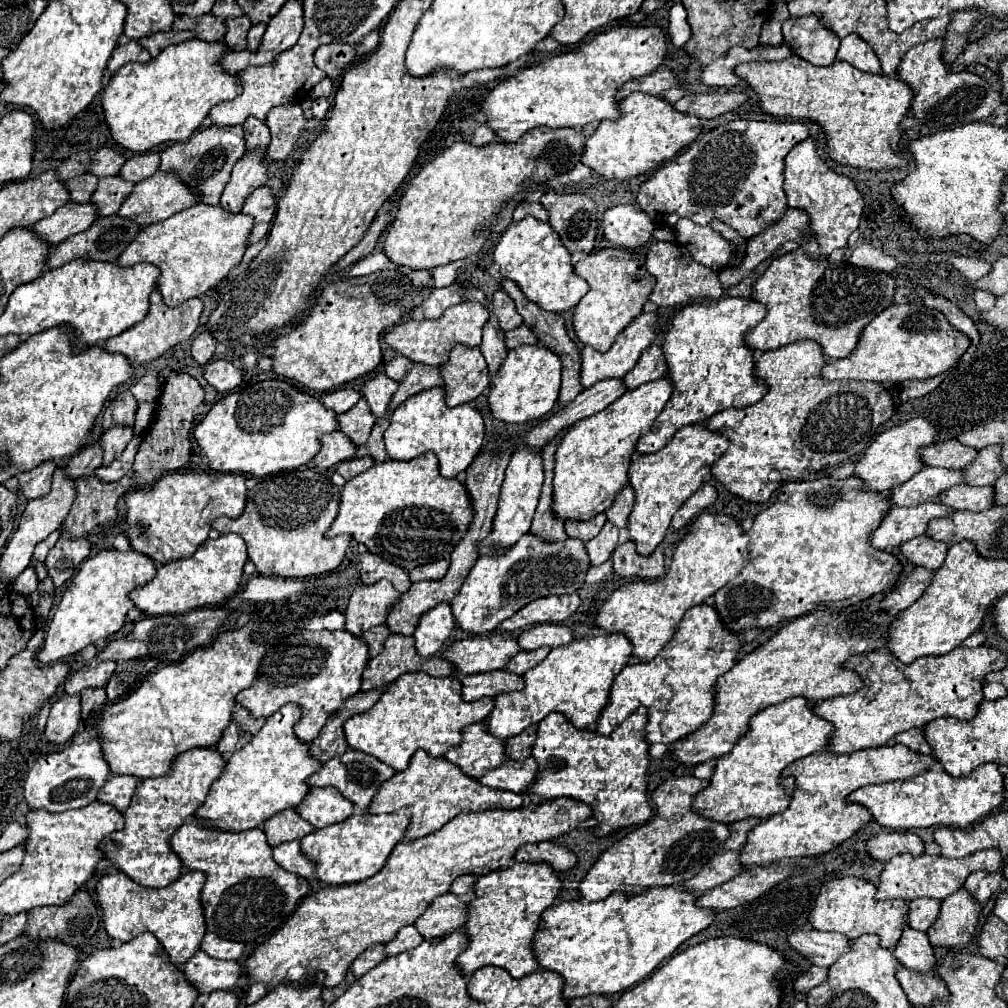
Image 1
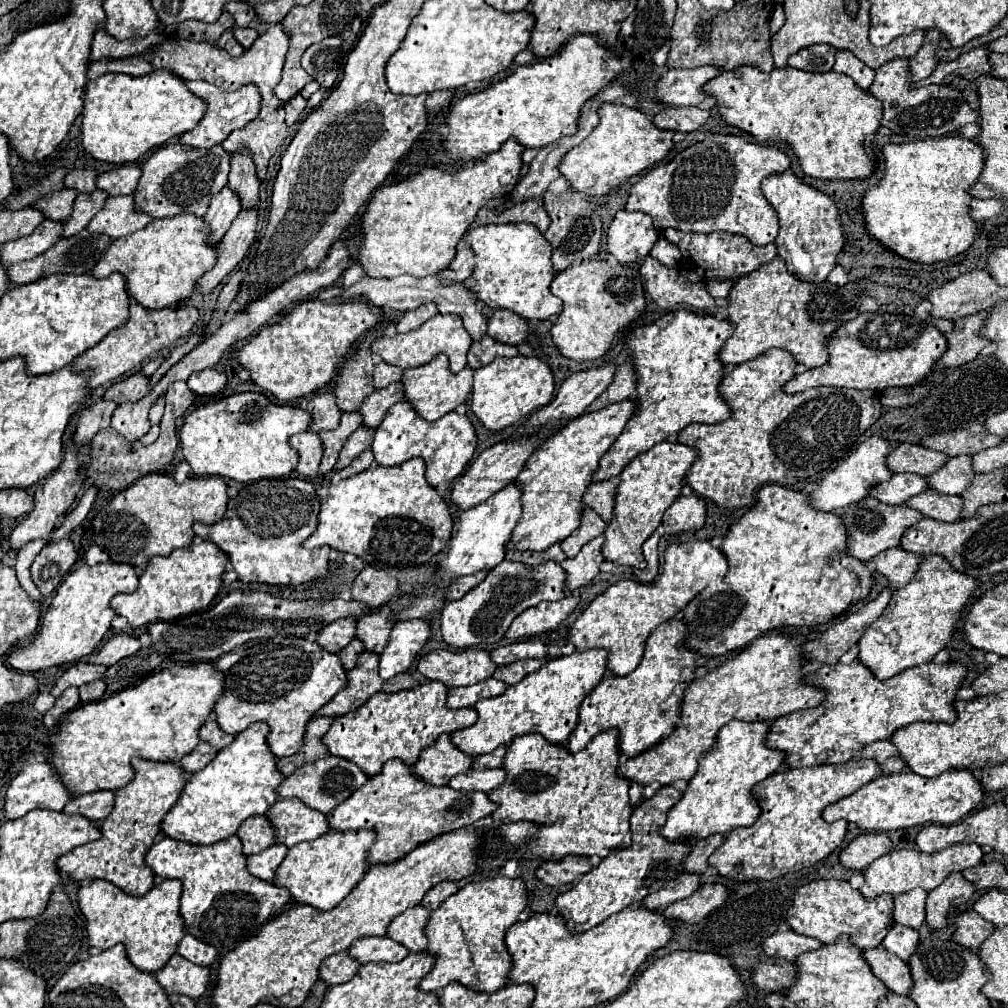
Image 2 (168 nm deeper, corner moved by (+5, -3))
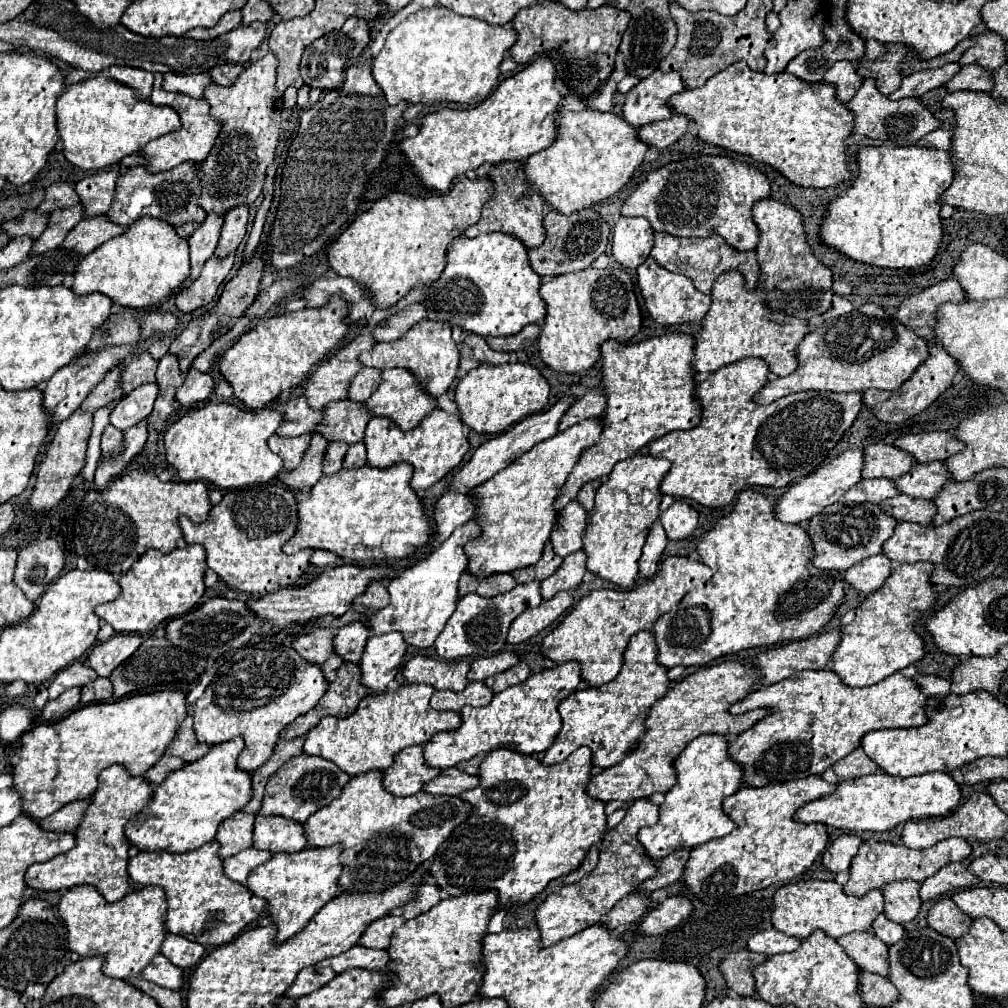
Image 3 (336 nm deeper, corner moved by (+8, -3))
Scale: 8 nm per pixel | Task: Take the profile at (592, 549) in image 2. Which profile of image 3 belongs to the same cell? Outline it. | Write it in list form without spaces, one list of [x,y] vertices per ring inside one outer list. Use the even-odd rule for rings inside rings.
[[[580,549],[568,557],[564,557],[564,563],[552,573],[548,579],[542,581],[542,593],[544,599],[552,599],[558,591],[570,591],[582,583],[582,577],[586,573],[586,553]]]

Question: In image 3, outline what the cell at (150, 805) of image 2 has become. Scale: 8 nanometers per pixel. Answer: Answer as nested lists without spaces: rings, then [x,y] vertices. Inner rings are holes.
[[[112,765],[102,771],[100,785],[92,795],[92,803],[76,829],[76,847],[56,855],[46,863],[30,865],[26,871],[26,883],[38,891],[60,891],[74,885],[94,885],[106,897],[106,901],[120,901],[130,889],[128,877],[128,851],[130,841],[124,833],[124,827],[134,819],[146,805],[152,801],[154,787],[142,775],[130,775],[126,767]]]

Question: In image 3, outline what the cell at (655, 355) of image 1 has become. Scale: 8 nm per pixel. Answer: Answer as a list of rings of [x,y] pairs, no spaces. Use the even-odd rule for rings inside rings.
[[[596,387],[592,391],[588,391],[584,397],[580,397],[574,405],[572,411],[568,411],[568,415],[564,415],[564,419],[560,421],[560,431],[588,419],[588,417],[600,417],[600,413],[606,409],[606,393],[602,391],[602,387]]]

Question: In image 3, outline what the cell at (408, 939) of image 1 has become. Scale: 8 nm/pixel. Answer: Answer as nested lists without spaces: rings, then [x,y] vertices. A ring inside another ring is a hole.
[[[356,945],[342,955],[324,959],[320,965],[322,967],[332,967],[336,973],[342,973],[342,971],[352,969],[352,967],[364,967],[364,969],[378,971],[378,969],[386,969],[388,963],[390,963],[390,957],[388,957],[386,949],[380,951],[380,949],[368,949],[368,947]]]

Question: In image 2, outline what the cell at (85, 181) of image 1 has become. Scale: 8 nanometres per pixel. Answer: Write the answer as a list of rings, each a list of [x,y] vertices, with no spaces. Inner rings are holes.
[[[61,189],[61,191],[55,191],[55,193],[41,197],[33,207],[39,209],[45,219],[65,221],[67,215],[71,213],[75,197],[77,197],[75,189]]]

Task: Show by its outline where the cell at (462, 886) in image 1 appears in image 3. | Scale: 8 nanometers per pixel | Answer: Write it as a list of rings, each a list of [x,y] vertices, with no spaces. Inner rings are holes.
[[[436,883],[422,885],[422,889],[418,889],[416,899],[414,899],[412,903],[406,903],[404,907],[400,907],[400,909],[398,909],[398,911],[394,911],[394,913],[402,915],[404,919],[418,917],[418,915],[426,913],[428,909],[432,909],[434,905],[438,905],[438,903],[440,903],[440,899],[442,899],[442,897],[440,897],[440,893],[442,893],[442,889],[440,889]]]

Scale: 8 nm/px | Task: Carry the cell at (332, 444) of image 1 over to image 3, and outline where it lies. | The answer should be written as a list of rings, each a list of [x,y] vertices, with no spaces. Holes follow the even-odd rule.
[[[272,435],[268,439],[268,447],[284,459],[286,471],[294,471],[300,465],[304,451],[310,447],[310,435],[300,435],[300,437]]]

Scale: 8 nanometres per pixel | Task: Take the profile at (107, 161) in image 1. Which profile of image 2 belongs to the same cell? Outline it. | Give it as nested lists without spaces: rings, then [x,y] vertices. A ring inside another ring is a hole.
[[[73,169],[65,175],[65,187],[75,189],[79,193],[93,193],[95,179],[97,179],[97,173],[91,169]]]

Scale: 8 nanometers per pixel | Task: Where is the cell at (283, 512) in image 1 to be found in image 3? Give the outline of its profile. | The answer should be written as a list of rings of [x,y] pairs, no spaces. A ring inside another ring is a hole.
[[[268,483],[268,485],[252,485],[252,487],[226,491],[224,499],[212,507],[212,511],[204,523],[192,523],[188,517],[180,517],[180,527],[182,527],[184,539],[188,543],[204,545],[208,567],[212,571],[216,571],[218,577],[226,585],[230,585],[232,589],[250,593],[250,595],[266,595],[266,593],[278,591],[282,587],[288,587],[310,567],[310,557],[304,557],[304,555],[288,557],[282,551],[282,545],[298,529],[298,501],[296,501],[294,491],[288,487]]]

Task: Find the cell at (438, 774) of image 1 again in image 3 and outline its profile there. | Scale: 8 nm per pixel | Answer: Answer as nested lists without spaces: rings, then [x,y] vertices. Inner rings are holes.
[[[376,769],[364,775],[352,777],[348,785],[342,789],[338,799],[334,799],[330,805],[316,811],[304,823],[304,831],[306,831],[310,847],[330,847],[334,843],[344,845],[340,855],[340,861],[344,863],[344,871],[340,875],[342,891],[382,891],[406,879],[420,863],[428,861],[444,843],[444,839],[448,839],[448,835],[460,823],[464,823],[474,811],[472,805],[458,795],[432,795],[432,793],[420,791],[412,797],[398,797],[386,791],[382,783],[384,783],[384,773]]]

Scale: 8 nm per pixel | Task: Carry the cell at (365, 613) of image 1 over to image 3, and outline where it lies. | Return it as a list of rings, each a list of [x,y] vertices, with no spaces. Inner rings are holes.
[[[310,629],[300,633],[292,647],[310,663],[322,665],[334,653],[334,633],[330,629]]]

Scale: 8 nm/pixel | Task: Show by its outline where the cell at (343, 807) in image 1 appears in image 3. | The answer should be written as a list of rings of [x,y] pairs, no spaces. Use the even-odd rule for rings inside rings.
[[[256,815],[254,847],[272,853],[296,853],[306,847],[304,825],[282,815]]]

